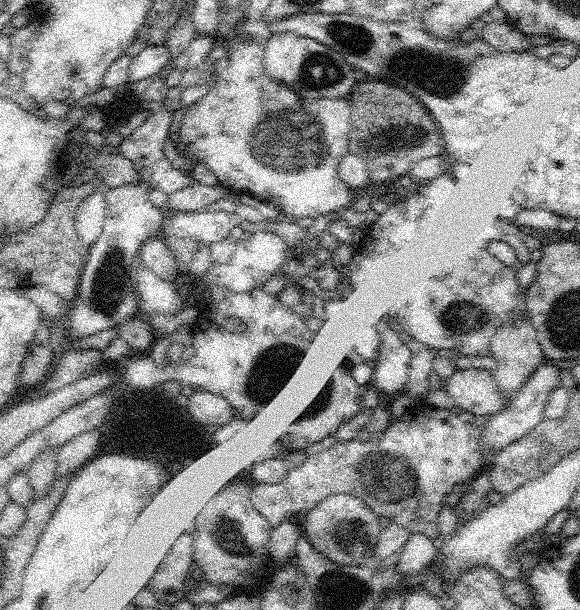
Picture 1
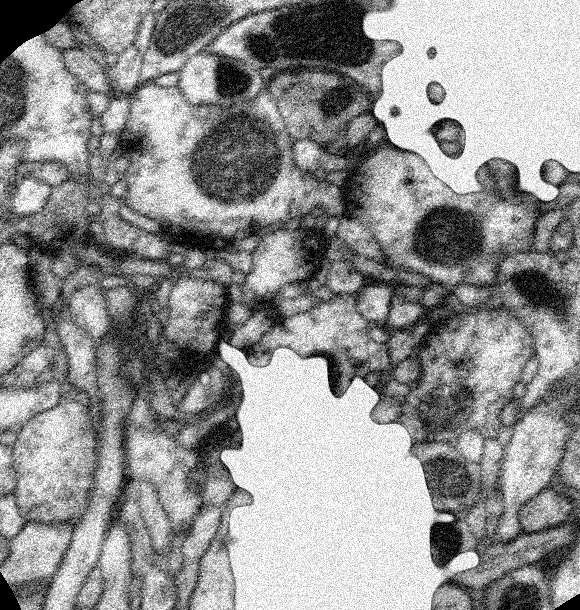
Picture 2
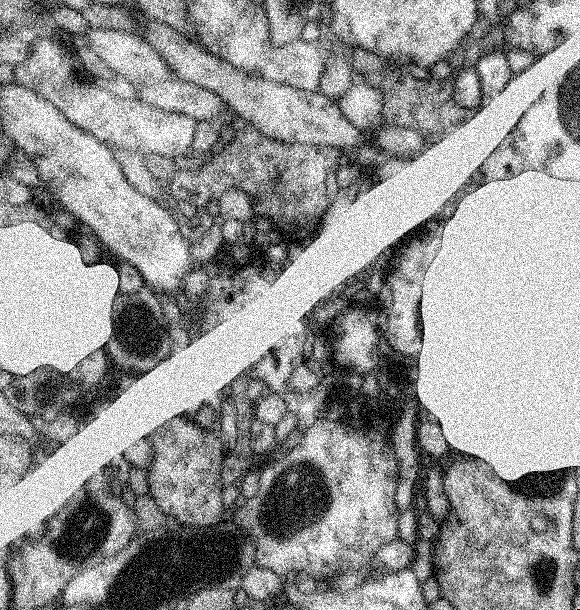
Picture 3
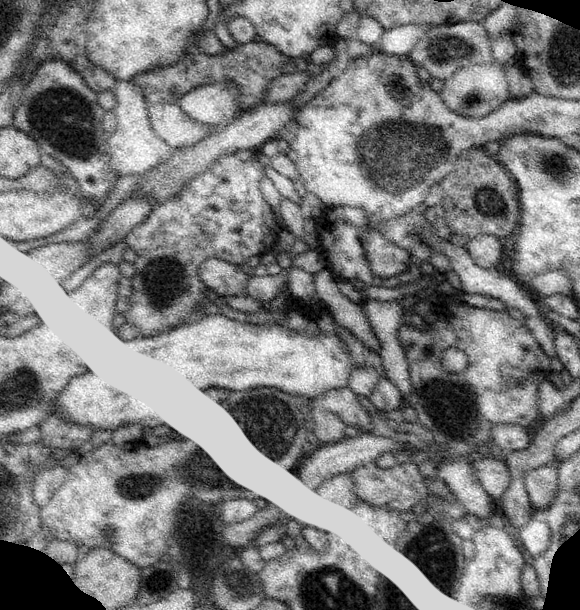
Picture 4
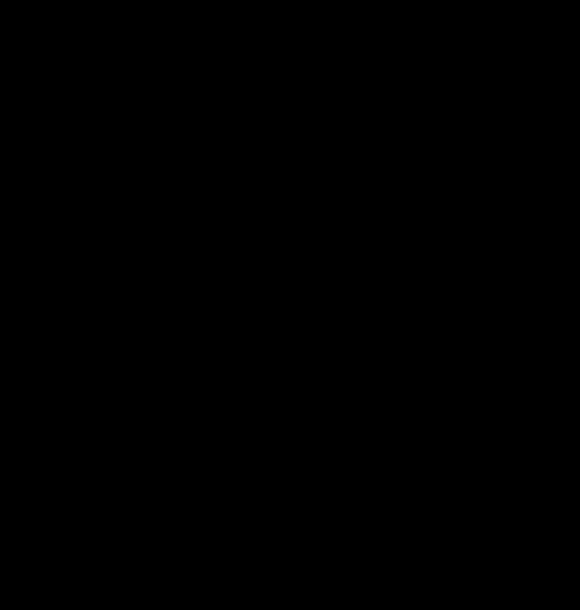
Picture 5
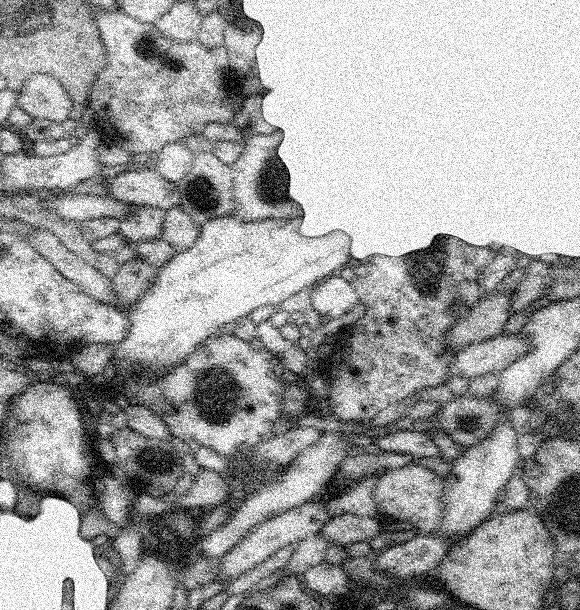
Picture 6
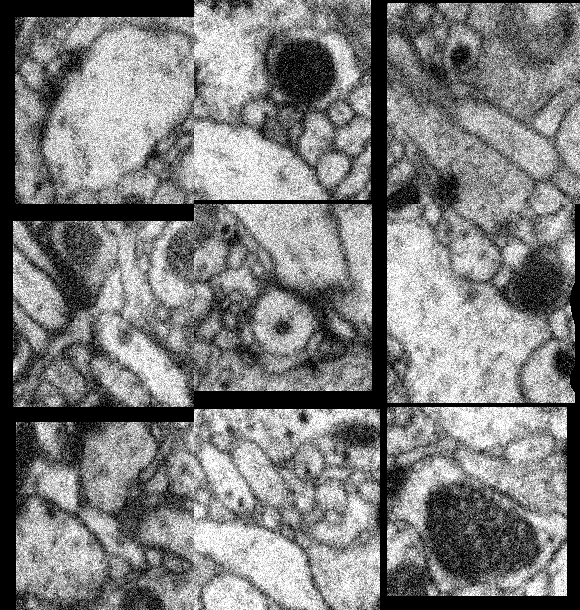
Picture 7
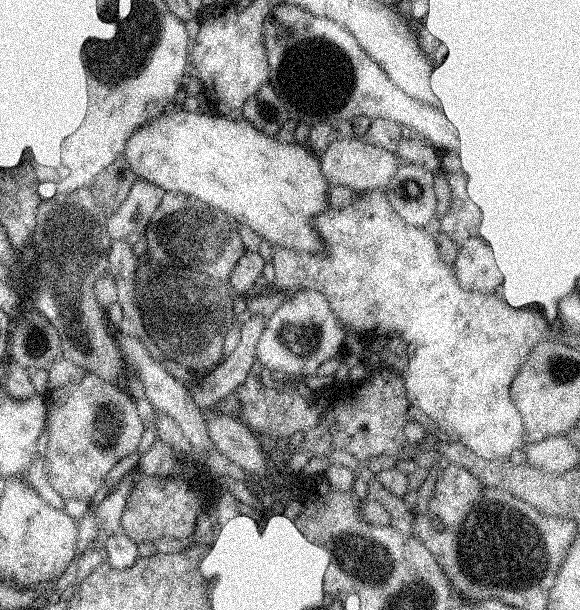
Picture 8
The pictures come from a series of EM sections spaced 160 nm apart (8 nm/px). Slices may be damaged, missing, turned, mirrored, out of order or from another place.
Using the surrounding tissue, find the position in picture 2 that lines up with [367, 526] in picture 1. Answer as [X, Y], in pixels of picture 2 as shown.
[441, 461]

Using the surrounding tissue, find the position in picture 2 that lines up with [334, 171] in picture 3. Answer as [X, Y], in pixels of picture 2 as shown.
[160, 293]

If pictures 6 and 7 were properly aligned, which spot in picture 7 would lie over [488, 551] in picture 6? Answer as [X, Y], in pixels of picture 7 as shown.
[80, 541]

